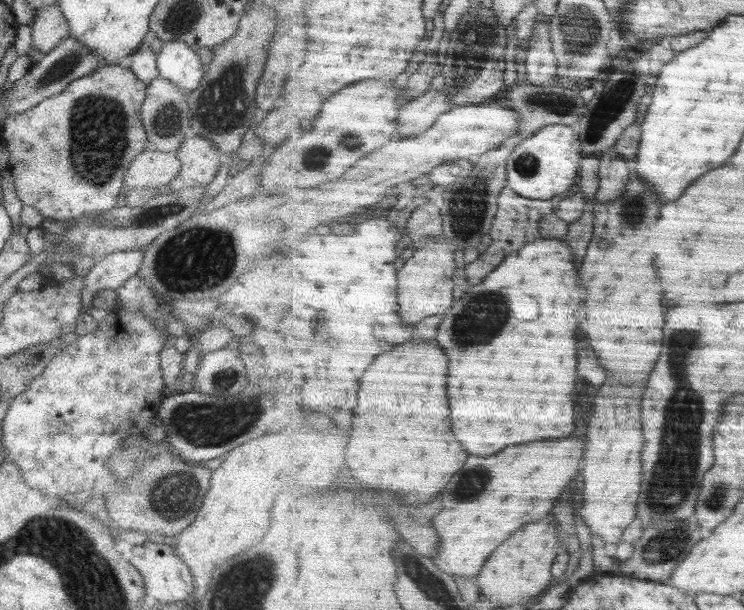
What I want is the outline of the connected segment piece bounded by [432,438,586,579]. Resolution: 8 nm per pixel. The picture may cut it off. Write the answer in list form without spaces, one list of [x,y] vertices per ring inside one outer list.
[[[566,438],[566,440],[552,440],[542,444],[524,444],[518,448],[508,448],[498,456],[470,456],[466,468],[454,476],[448,488],[441,492],[440,501],[444,508],[436,520],[432,520],[438,534],[440,534],[440,550],[434,554],[432,562],[436,562],[444,572],[450,576],[474,578],[481,574],[489,558],[500,548],[506,540],[518,532],[518,528],[526,526],[528,522],[546,518],[560,498],[562,490],[570,484],[576,484],[576,476],[585,468],[582,464],[584,452],[584,438]]]

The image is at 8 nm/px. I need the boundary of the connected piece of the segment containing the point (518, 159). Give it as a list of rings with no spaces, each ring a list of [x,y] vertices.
[[[554,124],[544,128],[538,132],[538,135],[532,136],[528,140],[524,140],[510,158],[508,164],[509,169],[509,186],[512,190],[516,190],[518,194],[527,196],[528,198],[535,198],[538,200],[548,200],[568,192],[574,184],[579,184],[582,158],[582,142],[577,128],[566,124]]]

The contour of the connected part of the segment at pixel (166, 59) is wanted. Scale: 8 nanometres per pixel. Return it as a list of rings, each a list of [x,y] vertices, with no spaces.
[[[166,42],[156,55],[159,76],[174,82],[184,93],[198,90],[198,83],[204,76],[204,65],[197,51],[184,42]]]

